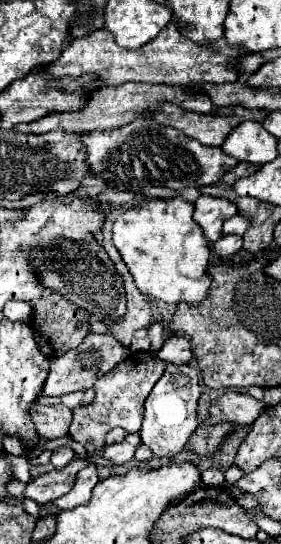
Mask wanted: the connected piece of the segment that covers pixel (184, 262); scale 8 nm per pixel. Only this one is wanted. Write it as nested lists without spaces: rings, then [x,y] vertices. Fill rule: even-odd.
[[[182,197],[148,199],[140,207],[132,207],[116,217],[112,239],[120,251],[140,293],[160,299],[168,305],[200,305],[208,297],[212,275],[208,275],[210,243],[204,231],[192,219],[194,203]]]

